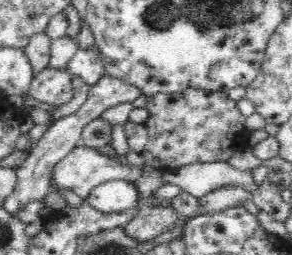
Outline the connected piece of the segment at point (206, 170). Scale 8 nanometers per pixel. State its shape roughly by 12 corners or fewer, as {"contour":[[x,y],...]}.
{"contour":[[226,161],[162,171],[165,184],[196,198],[228,185],[257,188],[252,169]]}

